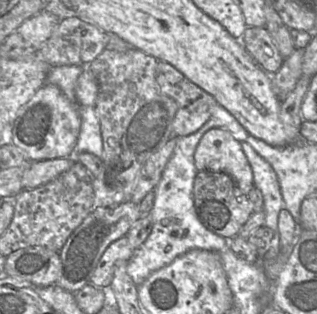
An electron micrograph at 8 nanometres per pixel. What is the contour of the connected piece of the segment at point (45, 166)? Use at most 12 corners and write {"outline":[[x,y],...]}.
{"outline":[[74,156],[35,161],[23,189],[46,184],[70,169]]}

